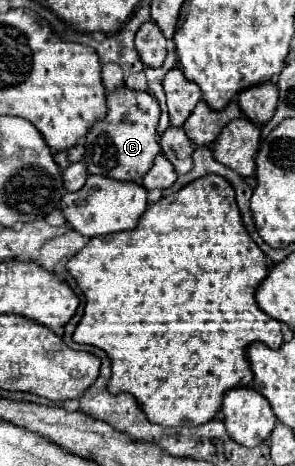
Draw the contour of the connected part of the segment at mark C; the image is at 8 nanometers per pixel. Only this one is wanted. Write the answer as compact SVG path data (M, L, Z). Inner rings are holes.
M120 87L106 93L108 113L96 121L84 137L84 165L88 173L104 175L118 181L140 181L142 175L152 167L154 157L160 153L158 145L158 117L160 105L154 95Z

